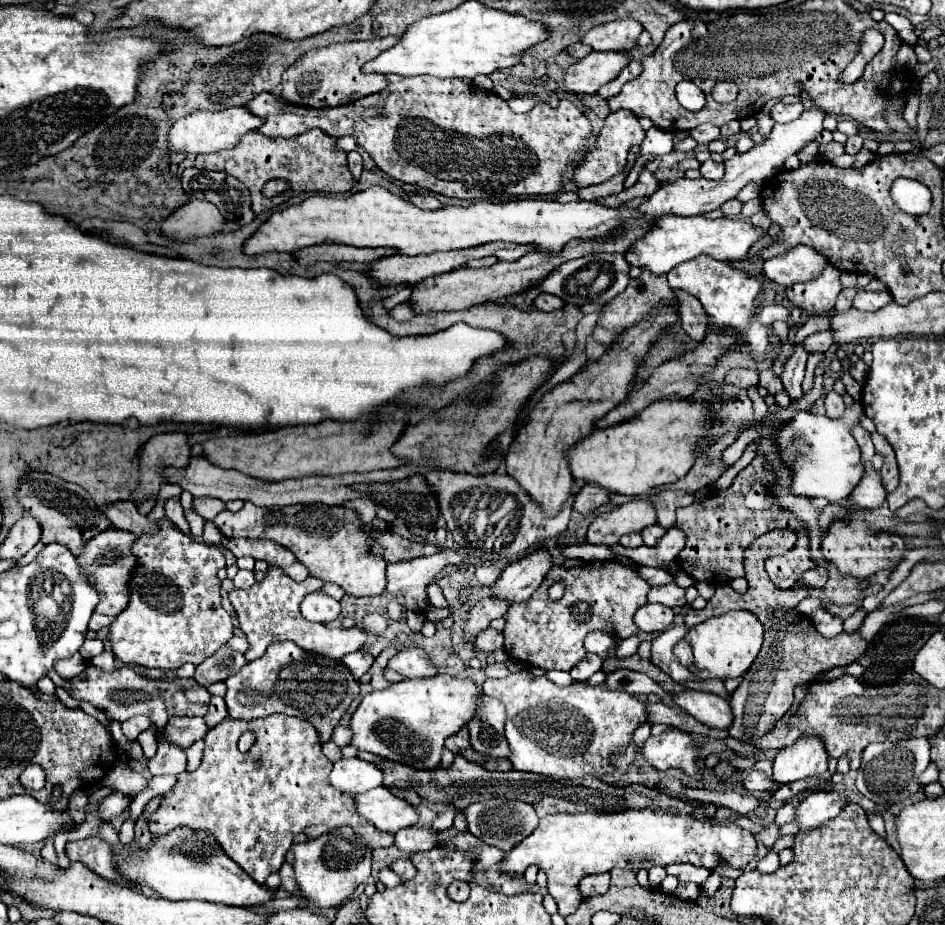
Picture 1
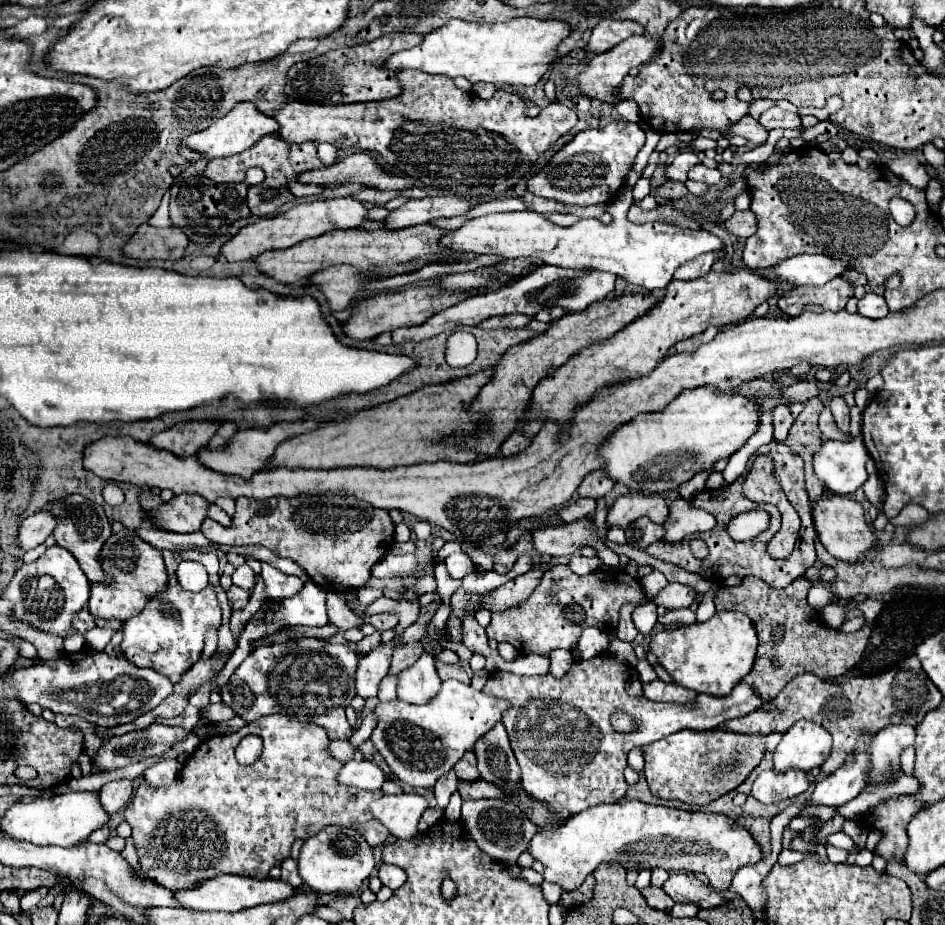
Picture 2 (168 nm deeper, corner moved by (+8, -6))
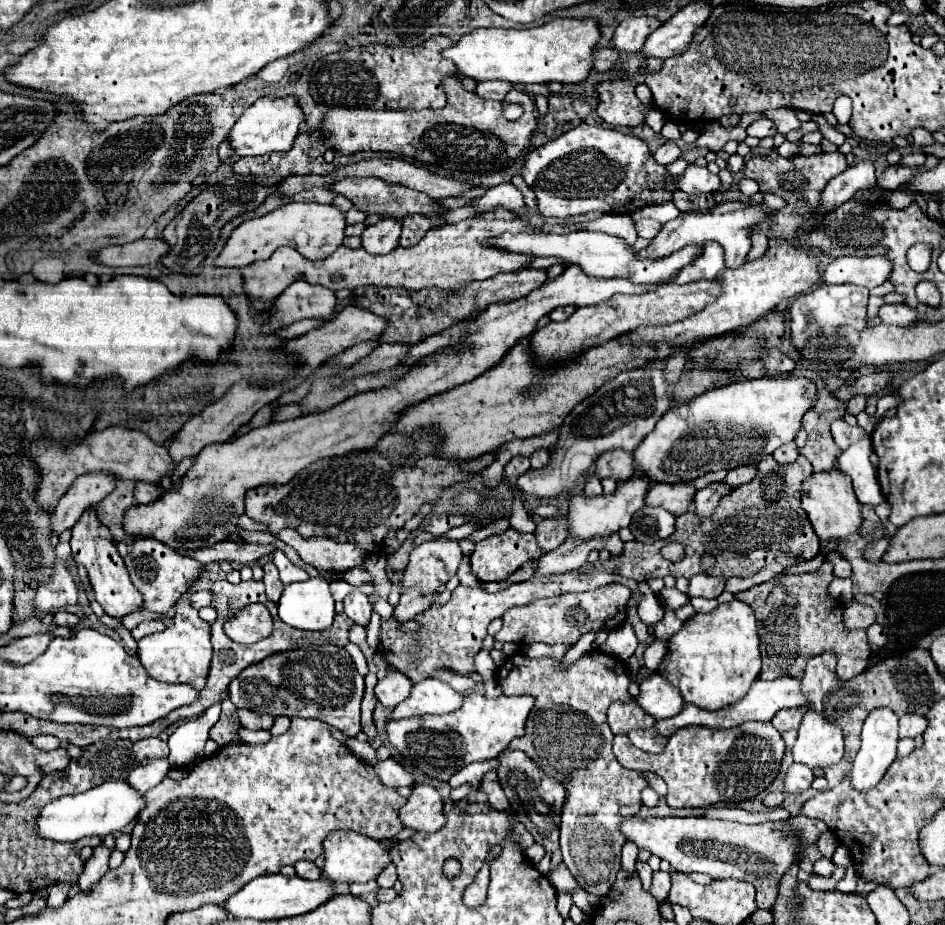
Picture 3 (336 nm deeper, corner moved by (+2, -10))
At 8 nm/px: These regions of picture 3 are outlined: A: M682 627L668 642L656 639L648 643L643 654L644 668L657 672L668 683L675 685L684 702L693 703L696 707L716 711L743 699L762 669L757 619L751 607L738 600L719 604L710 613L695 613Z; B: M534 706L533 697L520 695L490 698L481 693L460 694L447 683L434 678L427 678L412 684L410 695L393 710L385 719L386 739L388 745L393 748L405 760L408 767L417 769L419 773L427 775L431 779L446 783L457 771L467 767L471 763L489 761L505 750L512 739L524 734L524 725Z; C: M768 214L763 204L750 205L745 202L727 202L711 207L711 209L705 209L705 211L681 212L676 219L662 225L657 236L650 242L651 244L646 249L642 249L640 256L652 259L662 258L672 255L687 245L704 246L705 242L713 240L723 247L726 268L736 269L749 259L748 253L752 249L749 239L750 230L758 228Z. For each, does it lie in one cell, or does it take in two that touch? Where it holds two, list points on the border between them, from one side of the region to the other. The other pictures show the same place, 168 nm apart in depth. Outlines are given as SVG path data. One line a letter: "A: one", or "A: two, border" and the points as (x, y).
A: two, border (668, 642), (666, 644), (666, 652), (658, 665), (657, 671)
B: two, border (463, 695), (462, 702), (455, 710), (443, 714), (427, 713), (393, 719), (386, 724)
C: one

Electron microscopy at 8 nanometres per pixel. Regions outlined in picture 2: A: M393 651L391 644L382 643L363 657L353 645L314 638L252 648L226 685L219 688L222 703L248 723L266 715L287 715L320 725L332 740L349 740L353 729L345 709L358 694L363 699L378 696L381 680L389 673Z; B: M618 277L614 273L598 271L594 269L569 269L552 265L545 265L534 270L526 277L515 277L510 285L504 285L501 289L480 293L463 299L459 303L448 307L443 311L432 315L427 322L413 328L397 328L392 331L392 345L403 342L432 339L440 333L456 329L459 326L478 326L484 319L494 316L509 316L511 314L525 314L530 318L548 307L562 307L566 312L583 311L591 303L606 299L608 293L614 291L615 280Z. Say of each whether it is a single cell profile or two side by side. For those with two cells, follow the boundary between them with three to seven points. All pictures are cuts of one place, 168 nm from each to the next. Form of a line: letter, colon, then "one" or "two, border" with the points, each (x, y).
A: two, border (360, 656), (355, 671), (355, 690), (358, 693)
B: one

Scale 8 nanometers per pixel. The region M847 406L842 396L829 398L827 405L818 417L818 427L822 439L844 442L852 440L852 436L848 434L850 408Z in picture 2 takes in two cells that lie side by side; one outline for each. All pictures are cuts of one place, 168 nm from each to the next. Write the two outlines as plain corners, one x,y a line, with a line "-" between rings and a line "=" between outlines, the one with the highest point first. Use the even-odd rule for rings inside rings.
842,396
829,398
827,406
829,406
833,414
833,418
835,419
835,422
837,422
837,426
841,428
841,431
848,434
850,427
850,408
847,407
848,405
845,403
844,398
=
827,405
818,417
818,427
821,431
822,439
824,440
837,440
844,442
852,440
850,434
841,431
841,428
837,426
837,422
835,422
833,414

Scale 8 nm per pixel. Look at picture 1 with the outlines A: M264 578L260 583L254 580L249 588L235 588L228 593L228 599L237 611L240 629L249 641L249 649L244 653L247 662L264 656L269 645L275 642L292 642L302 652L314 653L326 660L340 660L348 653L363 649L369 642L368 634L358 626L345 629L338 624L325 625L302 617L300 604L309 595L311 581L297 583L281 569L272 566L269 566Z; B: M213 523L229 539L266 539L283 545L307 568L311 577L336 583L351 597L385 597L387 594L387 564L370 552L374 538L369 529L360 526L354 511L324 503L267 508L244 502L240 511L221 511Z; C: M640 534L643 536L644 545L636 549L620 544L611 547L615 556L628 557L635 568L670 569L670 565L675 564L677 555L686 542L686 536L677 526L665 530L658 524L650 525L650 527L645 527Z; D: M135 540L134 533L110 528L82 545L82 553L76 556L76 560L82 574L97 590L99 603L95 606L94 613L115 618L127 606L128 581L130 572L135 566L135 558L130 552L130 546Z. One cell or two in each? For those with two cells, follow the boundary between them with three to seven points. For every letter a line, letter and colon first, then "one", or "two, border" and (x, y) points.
A: one
B: one
C: two, border (666, 530), (664, 535), (654, 545), (644, 545)
D: one

